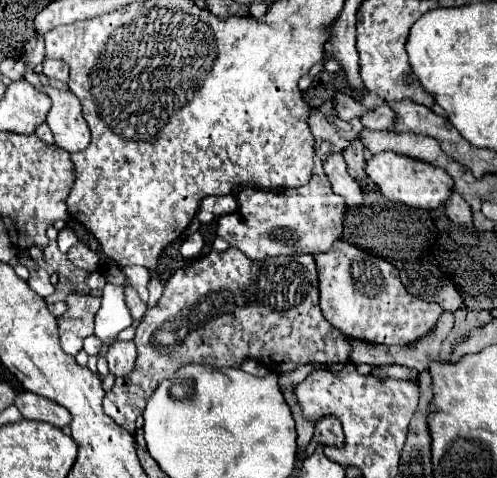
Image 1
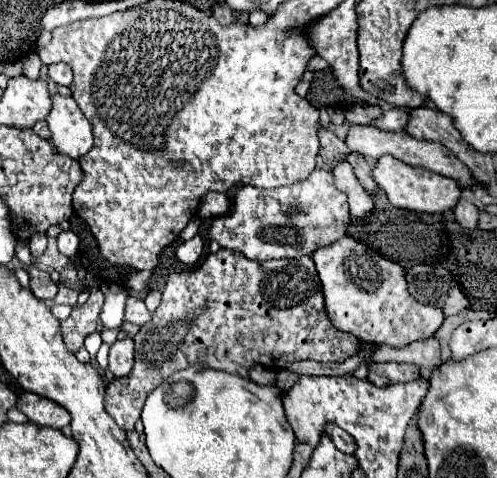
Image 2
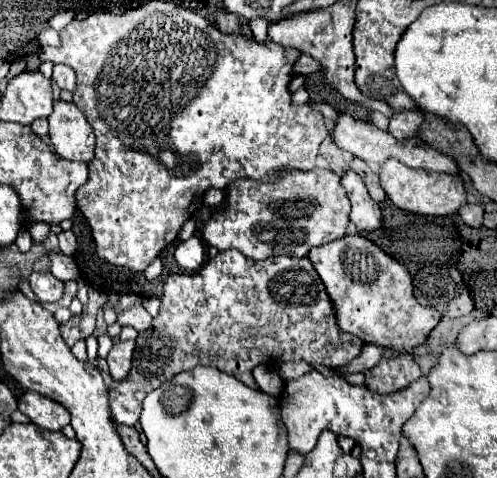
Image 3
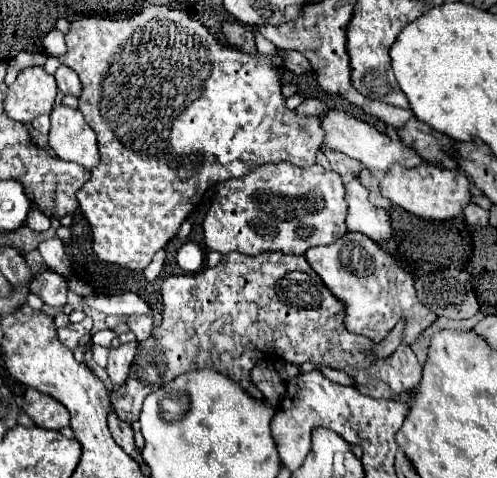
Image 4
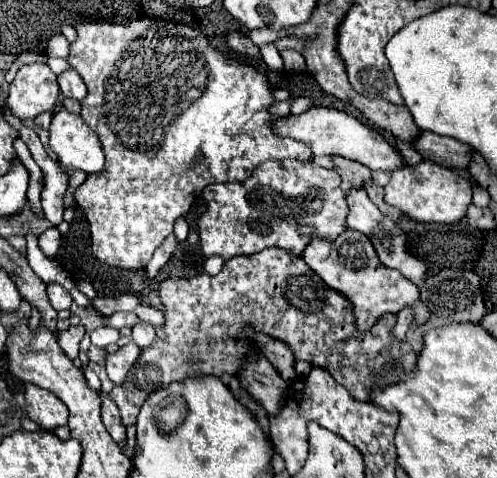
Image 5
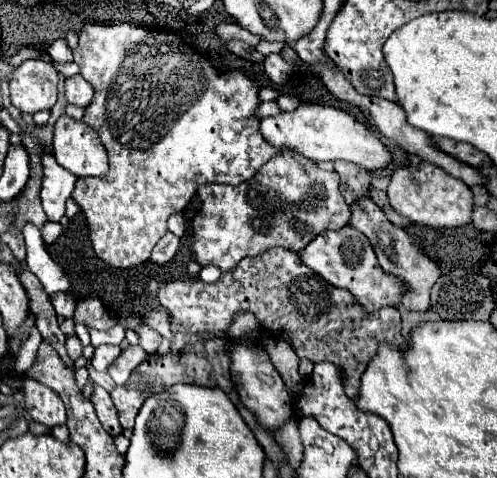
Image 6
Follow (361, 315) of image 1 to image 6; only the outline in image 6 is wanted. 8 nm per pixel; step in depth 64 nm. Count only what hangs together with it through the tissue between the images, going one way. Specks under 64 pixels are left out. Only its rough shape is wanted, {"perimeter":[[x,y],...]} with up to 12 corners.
{"perimeter":[[346,224],[300,258],[374,312],[404,292],[368,238]]}

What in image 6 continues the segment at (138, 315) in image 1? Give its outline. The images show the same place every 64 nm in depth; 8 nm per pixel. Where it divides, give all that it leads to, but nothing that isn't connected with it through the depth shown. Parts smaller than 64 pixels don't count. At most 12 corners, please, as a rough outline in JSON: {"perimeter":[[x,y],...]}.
{"perimeter":[[150,326],[138,330],[140,346],[148,354],[158,350],[162,336]]}

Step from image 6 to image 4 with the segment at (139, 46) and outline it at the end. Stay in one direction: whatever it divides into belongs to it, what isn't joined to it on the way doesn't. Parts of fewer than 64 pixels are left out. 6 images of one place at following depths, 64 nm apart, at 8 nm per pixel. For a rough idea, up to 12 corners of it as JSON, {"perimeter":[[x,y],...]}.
{"perimeter":[[180,10],[70,24],[100,260],[144,270],[222,180],[308,168],[282,58]]}

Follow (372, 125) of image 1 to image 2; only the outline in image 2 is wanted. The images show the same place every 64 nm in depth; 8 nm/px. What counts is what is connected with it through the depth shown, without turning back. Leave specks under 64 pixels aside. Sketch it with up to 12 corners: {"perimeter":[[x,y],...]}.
{"perimeter":[[388,108],[374,122],[386,132],[404,132],[410,112]]}

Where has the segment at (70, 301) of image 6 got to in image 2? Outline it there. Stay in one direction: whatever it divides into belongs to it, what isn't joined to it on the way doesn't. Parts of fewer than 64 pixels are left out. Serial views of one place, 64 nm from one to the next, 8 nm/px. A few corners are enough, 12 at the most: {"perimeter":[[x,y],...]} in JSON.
{"perimeter":[[30,268],[30,290],[40,300],[52,300],[58,284],[48,272]]}

